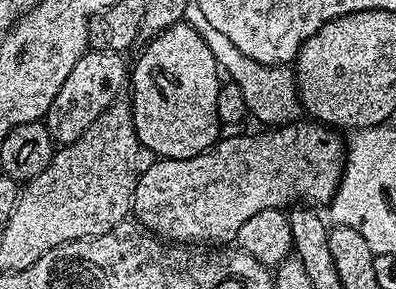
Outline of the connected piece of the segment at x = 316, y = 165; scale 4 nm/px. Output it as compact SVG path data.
M319 122L307 123L281 124L271 130L264 130L261 136L225 135L208 151L194 158L157 159L145 173L138 176L136 189L132 195L131 215L149 232L168 242L228 246L235 241L242 222L246 222L246 218L254 218L254 214L262 210L267 208L284 210L299 204L304 206L331 204L332 195L336 193L340 178L344 175L346 144L343 139L340 141L339 131Z

